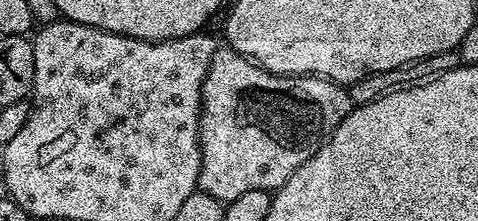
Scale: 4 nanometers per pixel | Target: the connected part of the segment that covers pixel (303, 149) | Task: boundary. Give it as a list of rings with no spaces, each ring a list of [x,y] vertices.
[[[221,47],[214,54],[210,66],[206,70],[206,78],[202,82],[202,98],[200,99],[200,183],[199,191],[208,192],[214,198],[222,201],[242,198],[246,190],[262,190],[272,192],[281,188],[284,183],[319,150],[326,137],[337,128],[346,118],[346,114],[352,112],[354,105],[348,97],[348,88],[342,84],[336,84],[332,80],[324,80],[321,76],[279,76],[273,72],[267,72],[265,68],[258,67],[252,60],[247,60],[242,54],[238,54],[232,48]]]

